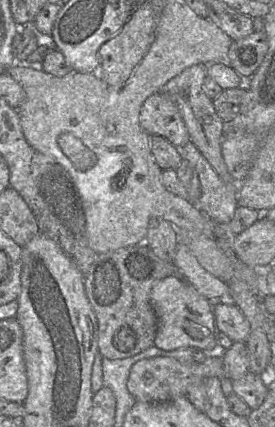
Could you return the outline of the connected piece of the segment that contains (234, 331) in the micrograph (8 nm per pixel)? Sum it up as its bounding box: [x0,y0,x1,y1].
[213,302,250,342]

